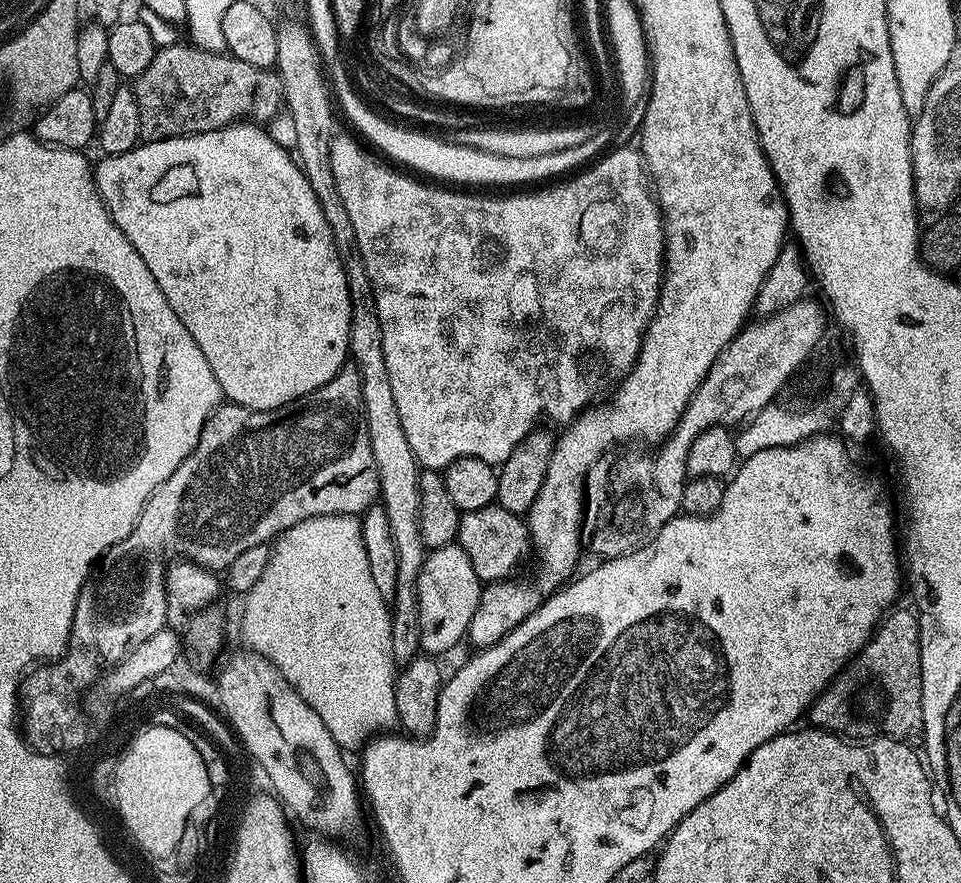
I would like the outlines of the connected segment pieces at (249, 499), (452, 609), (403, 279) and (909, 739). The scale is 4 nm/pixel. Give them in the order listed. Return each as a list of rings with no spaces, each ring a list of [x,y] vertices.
[[[351,362],[340,368],[338,374],[334,378],[330,378],[330,382],[326,382],[326,386],[322,386],[302,398],[298,398],[286,408],[255,412],[253,408],[243,408],[240,404],[221,403],[220,407],[204,423],[202,434],[198,438],[198,442],[191,454],[182,461],[178,466],[178,470],[174,470],[174,474],[170,474],[170,478],[166,482],[162,482],[162,486],[158,486],[158,490],[154,490],[154,494],[150,494],[150,498],[144,504],[144,509],[134,526],[134,530],[130,530],[130,534],[122,543],[110,546],[99,563],[95,565],[94,571],[89,575],[88,580],[78,594],[78,602],[74,606],[74,618],[72,619],[68,647],[64,655],[55,662],[33,667],[21,679],[18,708],[22,713],[22,735],[28,741],[29,746],[38,755],[45,756],[49,750],[72,748],[72,745],[80,745],[80,741],[84,739],[84,725],[79,716],[82,708],[79,703],[76,703],[76,692],[90,687],[96,679],[97,683],[105,673],[115,668],[117,664],[122,663],[134,649],[142,646],[142,642],[146,642],[146,638],[154,638],[154,634],[158,634],[158,630],[162,630],[169,623],[168,589],[164,587],[166,564],[165,561],[160,561],[160,552],[166,551],[167,548],[173,548],[174,551],[180,552],[176,554],[179,554],[185,560],[192,561],[193,564],[201,564],[202,567],[209,570],[227,570],[230,562],[234,562],[234,558],[238,558],[238,554],[242,554],[242,550],[250,550],[250,546],[275,541],[276,537],[285,532],[287,528],[292,528],[303,520],[309,520],[311,516],[356,516],[357,514],[363,514],[366,509],[373,507],[377,503],[380,494],[380,475],[376,472],[375,467],[376,463],[372,457],[370,438],[364,421],[360,369]]]
[[[453,542],[441,548],[431,549],[425,555],[424,565],[418,574],[416,597],[418,598],[418,626],[420,627],[420,651],[429,657],[440,658],[443,652],[448,652],[459,640],[463,641],[468,634],[468,627],[474,618],[474,610],[478,610],[482,582],[478,574],[474,574],[474,566],[470,566],[470,558],[466,558],[466,550],[458,542]]]
[[[340,134],[333,135],[330,170],[334,172],[334,182],[346,206],[346,214],[350,214],[350,222],[354,222],[354,238],[372,283],[382,326],[382,354],[390,374],[390,390],[394,390],[394,406],[398,406],[398,418],[402,418],[406,442],[410,442],[410,450],[415,454],[421,469],[443,470],[458,458],[471,456],[482,458],[482,462],[493,466],[502,465],[508,461],[510,454],[514,454],[514,446],[518,446],[518,442],[522,442],[522,438],[529,436],[539,425],[536,423],[540,416],[553,420],[559,426],[567,426],[585,408],[591,408],[601,397],[611,393],[628,375],[636,364],[644,332],[656,312],[660,284],[664,280],[664,217],[660,215],[660,206],[644,161],[635,147],[609,151],[604,156],[609,155],[605,160],[597,159],[588,168],[593,167],[589,172],[581,171],[565,179],[565,184],[557,188],[532,192],[529,196],[500,196],[497,200],[491,200],[488,196],[471,196],[472,192],[468,190],[447,192],[449,189],[444,186],[431,188],[431,183],[419,184],[395,172],[400,171],[395,167],[387,168],[371,160],[360,149],[361,141],[356,140]]]
[[[896,606],[891,609],[885,615],[884,619],[880,621],[879,624],[876,625],[876,631],[872,634],[872,639],[868,641],[867,644],[864,645],[864,649],[860,652],[856,653],[855,657],[848,661],[845,668],[843,668],[835,678],[828,683],[822,691],[816,696],[816,701],[812,703],[811,708],[808,709],[806,716],[815,727],[825,731],[825,732],[834,732],[837,736],[843,736],[845,738],[852,738],[852,736],[856,732],[856,708],[852,705],[852,695],[855,694],[856,691],[859,690],[860,684],[868,684],[873,680],[874,683],[880,684],[880,688],[884,691],[884,728],[889,737],[891,739],[897,740],[898,742],[902,742],[903,744],[910,744],[913,746],[923,745],[924,742],[924,723],[922,722],[922,646],[920,645],[920,618],[919,615],[915,611],[909,610],[907,612],[906,609],[900,608],[901,606]]]

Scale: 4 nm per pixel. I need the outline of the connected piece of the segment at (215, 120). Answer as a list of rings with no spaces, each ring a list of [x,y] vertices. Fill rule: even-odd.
[[[188,42],[157,47],[150,66],[135,77],[134,91],[138,98],[140,138],[144,142],[202,134],[245,118],[252,122],[271,122],[275,116],[281,115],[284,104],[284,87],[272,68],[250,66],[250,62],[242,62],[237,56],[208,52]]]

